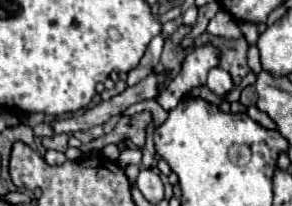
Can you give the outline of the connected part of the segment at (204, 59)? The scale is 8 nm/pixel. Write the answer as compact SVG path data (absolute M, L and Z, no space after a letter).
M212 46L196 48L182 62L180 74L174 76L172 82L158 94L158 104L164 110L172 110L186 92L206 84L206 74L214 66L218 66L218 50Z

